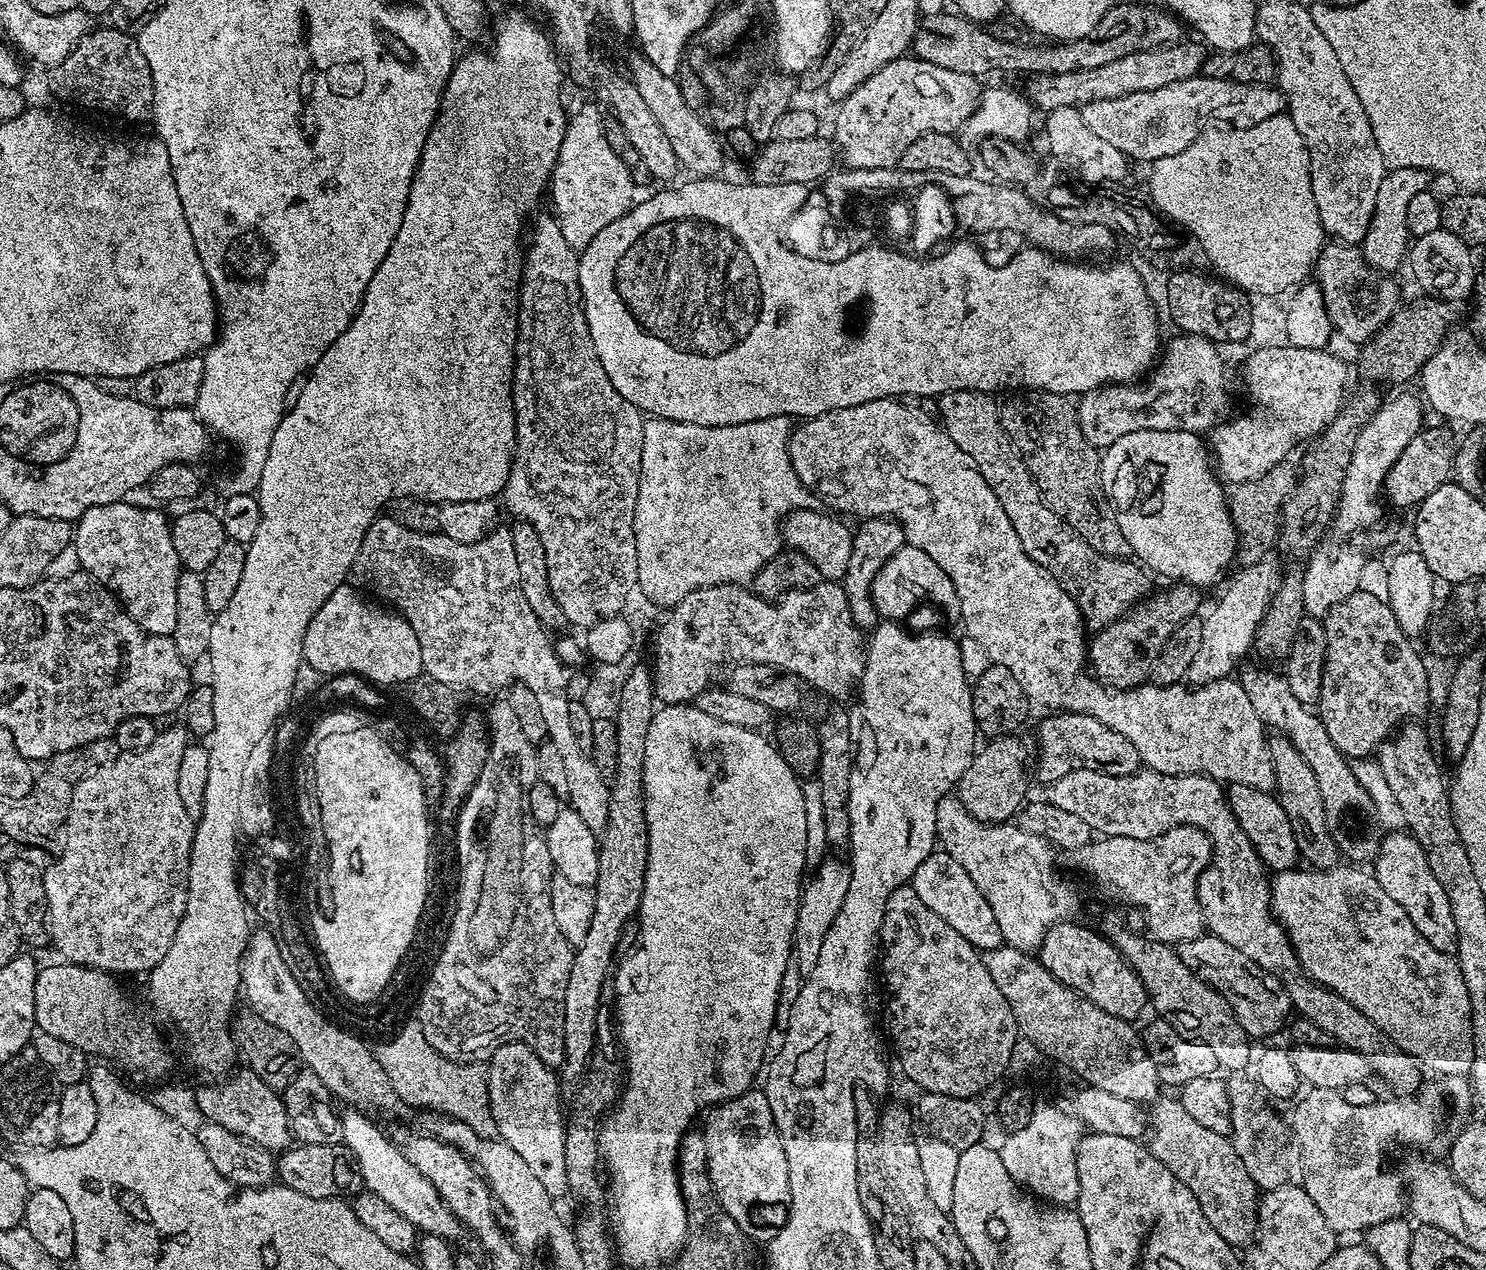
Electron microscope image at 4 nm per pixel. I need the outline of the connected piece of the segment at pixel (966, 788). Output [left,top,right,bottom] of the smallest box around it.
[954,734,1025,824]

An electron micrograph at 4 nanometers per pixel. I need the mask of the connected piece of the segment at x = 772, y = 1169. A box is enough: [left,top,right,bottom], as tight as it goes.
[702,1090,792,1240]

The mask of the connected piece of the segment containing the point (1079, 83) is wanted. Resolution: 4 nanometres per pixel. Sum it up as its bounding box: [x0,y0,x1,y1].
[1026,40,1208,112]

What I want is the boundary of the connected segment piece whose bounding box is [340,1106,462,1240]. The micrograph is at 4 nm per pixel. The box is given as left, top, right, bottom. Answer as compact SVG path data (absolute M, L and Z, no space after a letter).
M351 1106L343 1109L340 1114L340 1140L356 1162L357 1175L363 1187L378 1194L378 1198L385 1199L417 1231L447 1240L458 1235L462 1229L460 1217L444 1202L434 1184L407 1161L391 1137L369 1119L371 1117L365 1111Z

